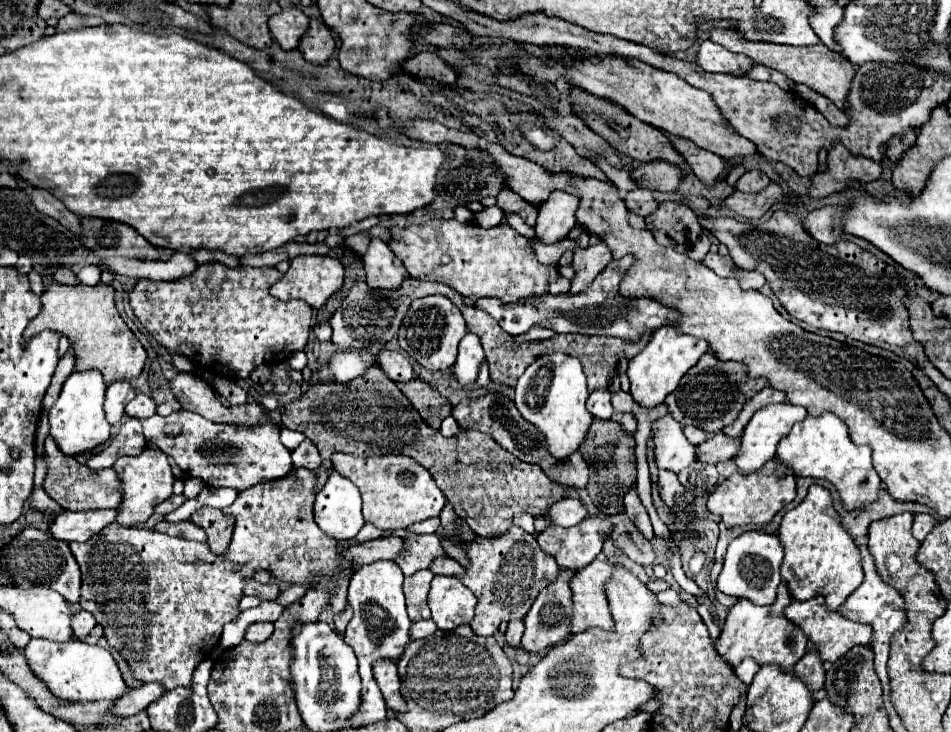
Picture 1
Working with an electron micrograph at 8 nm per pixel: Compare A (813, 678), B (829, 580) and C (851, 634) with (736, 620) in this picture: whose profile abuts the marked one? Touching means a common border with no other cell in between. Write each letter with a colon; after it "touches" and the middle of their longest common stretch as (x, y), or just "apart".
A: touches (799, 659)
B: touches (788, 590)
C: touches (795, 624)

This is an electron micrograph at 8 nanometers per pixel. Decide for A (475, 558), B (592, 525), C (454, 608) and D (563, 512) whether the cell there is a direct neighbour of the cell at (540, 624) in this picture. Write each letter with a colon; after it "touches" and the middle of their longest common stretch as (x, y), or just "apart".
A: touches (539, 593)
B: touches (567, 569)
C: apart
D: apart

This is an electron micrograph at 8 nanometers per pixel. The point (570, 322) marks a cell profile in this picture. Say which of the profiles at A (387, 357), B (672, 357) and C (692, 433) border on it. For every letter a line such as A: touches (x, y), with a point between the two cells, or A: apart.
A: apart
B: touches (662, 326)
C: apart

